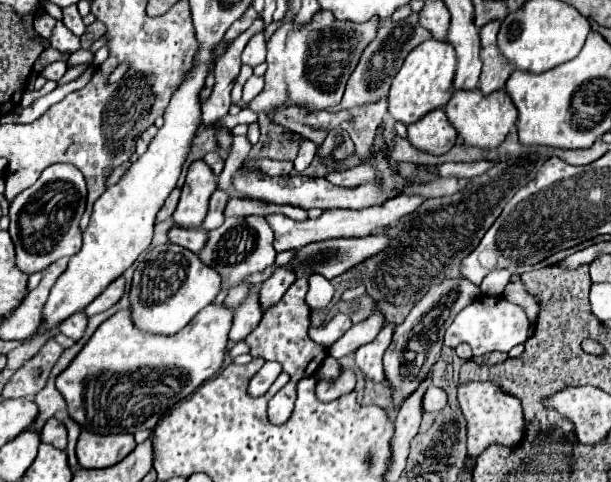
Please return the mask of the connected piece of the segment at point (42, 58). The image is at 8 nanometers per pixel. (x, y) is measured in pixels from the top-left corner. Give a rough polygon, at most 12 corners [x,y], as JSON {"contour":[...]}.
{"contour":[[49,47],[36,60],[33,70],[39,74],[50,63],[67,61],[70,55]]}

